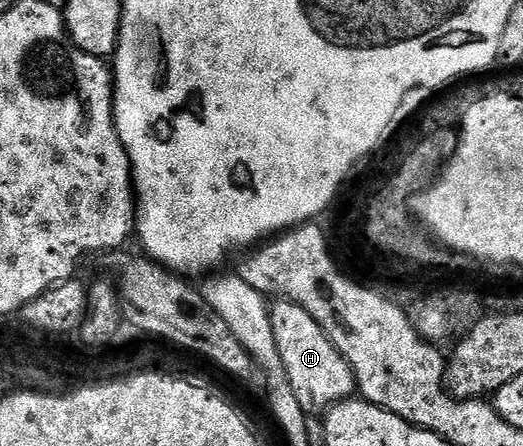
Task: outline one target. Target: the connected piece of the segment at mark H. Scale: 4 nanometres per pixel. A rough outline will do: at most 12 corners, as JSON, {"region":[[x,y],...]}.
{"region":[[270,306],[293,395],[322,415],[354,398],[351,367],[313,315]]}

